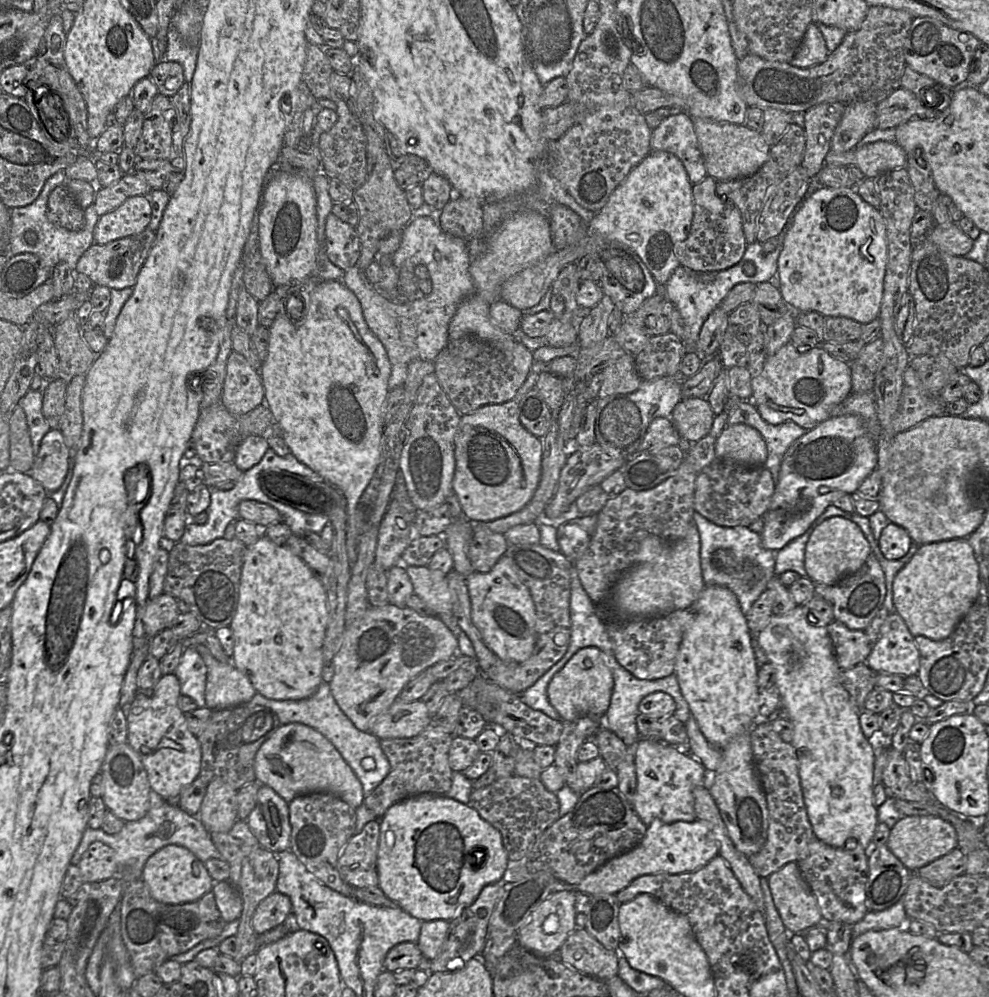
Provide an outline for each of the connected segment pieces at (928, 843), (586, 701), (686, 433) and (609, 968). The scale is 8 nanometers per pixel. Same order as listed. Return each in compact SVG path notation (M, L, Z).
M908 815L902 816L891 828L886 844L905 867L917 874L921 867L955 849L958 845L958 839L954 826L941 817Z
M595 646L579 649L550 680L547 696L550 704L563 720L582 717L601 718L607 711L614 686L611 669L605 662L604 653Z
M682 398L672 410L671 421L680 438L697 442L709 434L714 416L706 398Z
M584 928L569 934L557 957L583 974L606 981L618 974L618 958L613 949L605 948Z

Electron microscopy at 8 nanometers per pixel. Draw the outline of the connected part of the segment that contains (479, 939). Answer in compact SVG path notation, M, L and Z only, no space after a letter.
M503 881L490 883L483 887L475 901L464 908L461 914L449 922L449 930L440 954L431 960L431 972L444 972L462 968L465 963L482 952L487 933L488 922L498 900Z

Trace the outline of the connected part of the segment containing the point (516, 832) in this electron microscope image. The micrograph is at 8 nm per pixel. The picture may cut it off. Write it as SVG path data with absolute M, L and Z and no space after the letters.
M517 775L496 778L488 786L473 789L467 805L473 807L482 819L489 822L501 833L503 846L511 862L522 859L531 850L545 829L560 818L559 801L556 794L547 790L539 779Z

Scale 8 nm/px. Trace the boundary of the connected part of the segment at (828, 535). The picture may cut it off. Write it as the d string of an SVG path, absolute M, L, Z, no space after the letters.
M832 516L811 532L805 548L804 565L808 578L814 584L835 585L859 570L871 553L870 544L856 523L844 517Z

